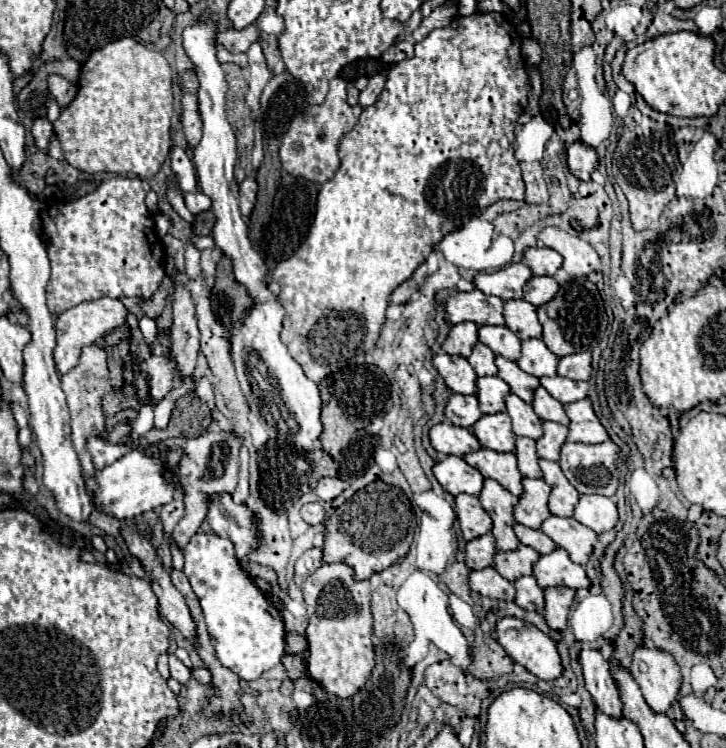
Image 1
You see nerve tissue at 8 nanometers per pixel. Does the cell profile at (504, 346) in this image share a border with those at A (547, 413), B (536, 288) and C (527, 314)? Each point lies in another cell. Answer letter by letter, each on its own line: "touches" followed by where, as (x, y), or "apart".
A: apart
B: apart
C: touches (513, 332)

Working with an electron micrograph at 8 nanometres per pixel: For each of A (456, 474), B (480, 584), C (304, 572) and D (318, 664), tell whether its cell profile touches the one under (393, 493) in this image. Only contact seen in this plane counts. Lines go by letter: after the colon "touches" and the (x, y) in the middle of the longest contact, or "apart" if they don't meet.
A: apart
B: apart
C: touches (322, 554)
D: touches (349, 566)

